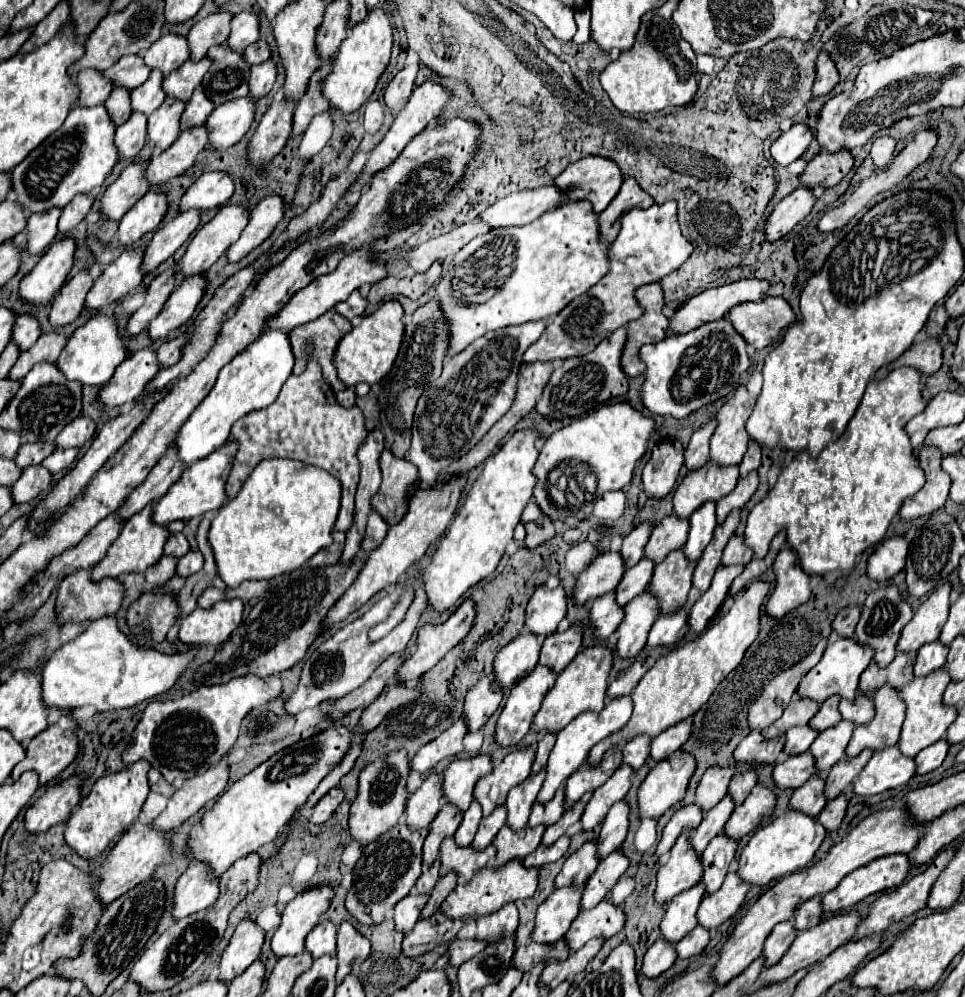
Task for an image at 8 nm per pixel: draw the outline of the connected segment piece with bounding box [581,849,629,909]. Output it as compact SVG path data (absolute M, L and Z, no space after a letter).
M621 849L609 853L605 859L601 859L599 867L589 877L589 881L583 889L581 907L585 907L585 909L595 907L595 903L599 903L613 889L613 885L619 881L619 877L625 873L627 867L629 867L629 859L625 857L625 853Z

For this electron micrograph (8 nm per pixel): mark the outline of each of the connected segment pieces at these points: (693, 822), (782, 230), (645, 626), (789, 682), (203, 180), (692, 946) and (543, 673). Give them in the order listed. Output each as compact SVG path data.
M697 803L679 807L673 813L673 817L669 819L669 823L665 825L665 829L663 829L663 835L661 835L659 845L657 845L657 855L661 857L663 853L667 853L673 847L673 843L677 841L681 831L691 831L691 829L699 827L701 819L703 819L703 811L701 811L701 807Z
M805 187L795 189L793 193L789 193L783 201L779 201L771 215L767 217L763 231L765 231L765 239L777 241L781 239L785 233L789 233L805 215L809 215L811 207L815 203L815 197L811 191L805 191Z
M649 587L639 593L633 601L625 605L625 619L621 621L617 633L617 651L621 657L635 657L647 643L647 635L659 617L659 601L653 597Z
M827 637L821 639L817 643L817 647L805 659L801 659L799 663L795 663L793 667L789 667L787 671L781 671L777 677L771 679L771 683L763 689L761 697L749 709L751 729L763 731L765 727L769 727L773 721L777 721L781 717L781 711L789 705L803 675L807 675L807 671L817 665L825 647L827 647Z
M213 171L213 173L203 173L183 195L179 209L213 209L219 207L221 203L227 203L229 197L233 195L233 181L229 173L225 171Z
M697 925L689 935L685 935L677 945L677 955L679 959L687 959L687 957L693 957L697 953L701 953L705 949L705 945L709 943L709 931L701 925Z
M535 665L513 689L497 721L497 743L509 747L517 745L529 731L535 713L541 707L541 699L555 683L555 673L545 665Z

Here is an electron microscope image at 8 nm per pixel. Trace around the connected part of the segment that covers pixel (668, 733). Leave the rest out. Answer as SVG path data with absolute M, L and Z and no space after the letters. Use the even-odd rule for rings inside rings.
M691 717L673 725L673 727L669 727L669 729L665 729L661 735L657 735L653 739L651 757L657 759L657 761L665 759L667 755L675 753L689 739L691 733L693 733L693 719Z

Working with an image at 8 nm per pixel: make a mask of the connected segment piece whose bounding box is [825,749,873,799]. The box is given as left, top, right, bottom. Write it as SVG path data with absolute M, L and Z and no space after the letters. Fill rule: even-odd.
M865 749L853 759L839 759L829 769L829 775L825 779L827 799L835 799L835 795L845 791L851 785L851 781L861 773L861 767L865 767L865 763L871 759L871 755L873 755L873 749Z

